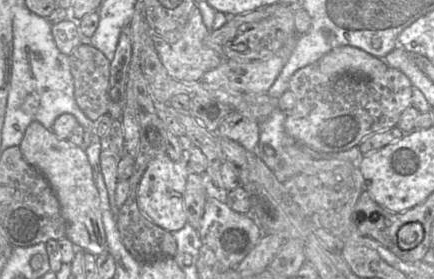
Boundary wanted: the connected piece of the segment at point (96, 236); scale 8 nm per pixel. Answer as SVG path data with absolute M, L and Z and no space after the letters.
M37 121L28 125L19 148L24 159L45 176L56 195L66 223L66 237L78 249L95 256L108 251L99 192L85 151L58 138Z

